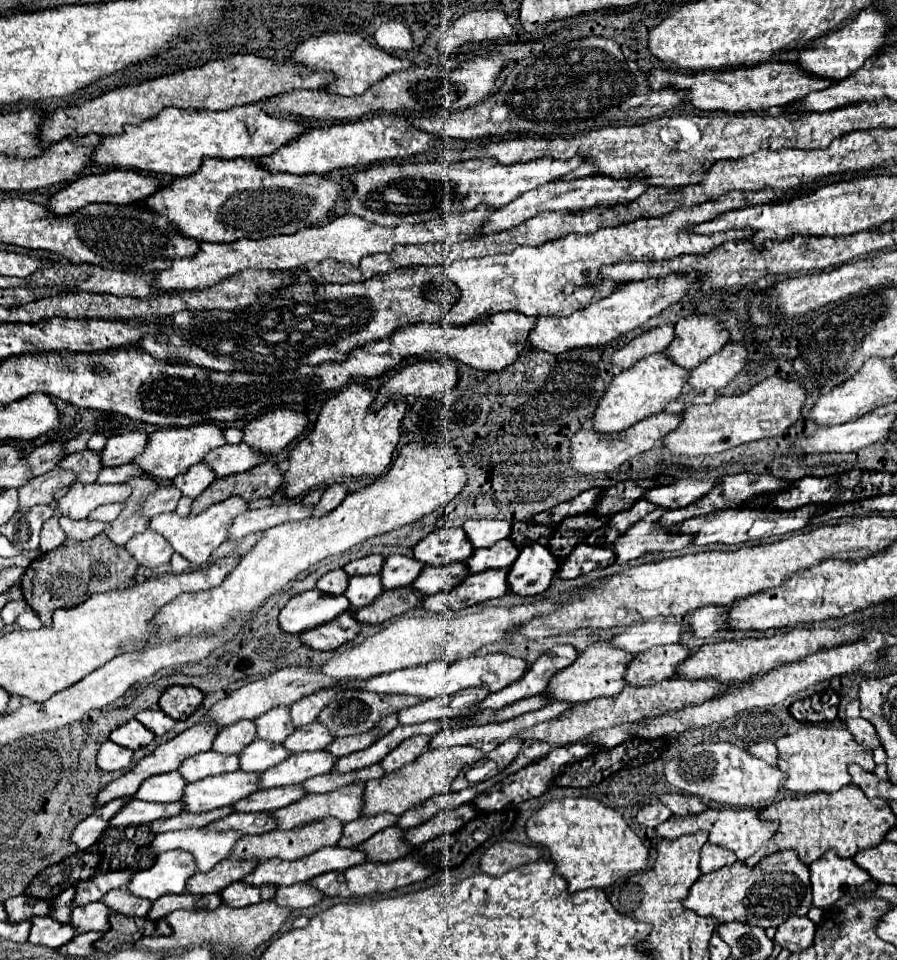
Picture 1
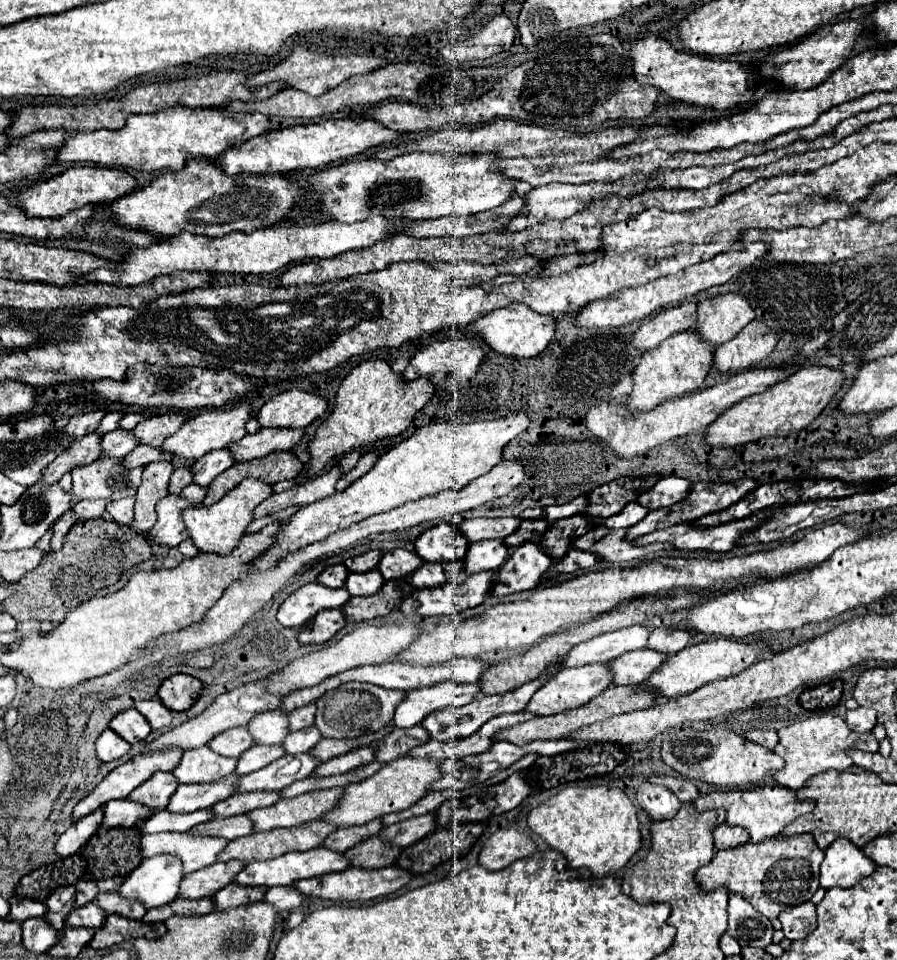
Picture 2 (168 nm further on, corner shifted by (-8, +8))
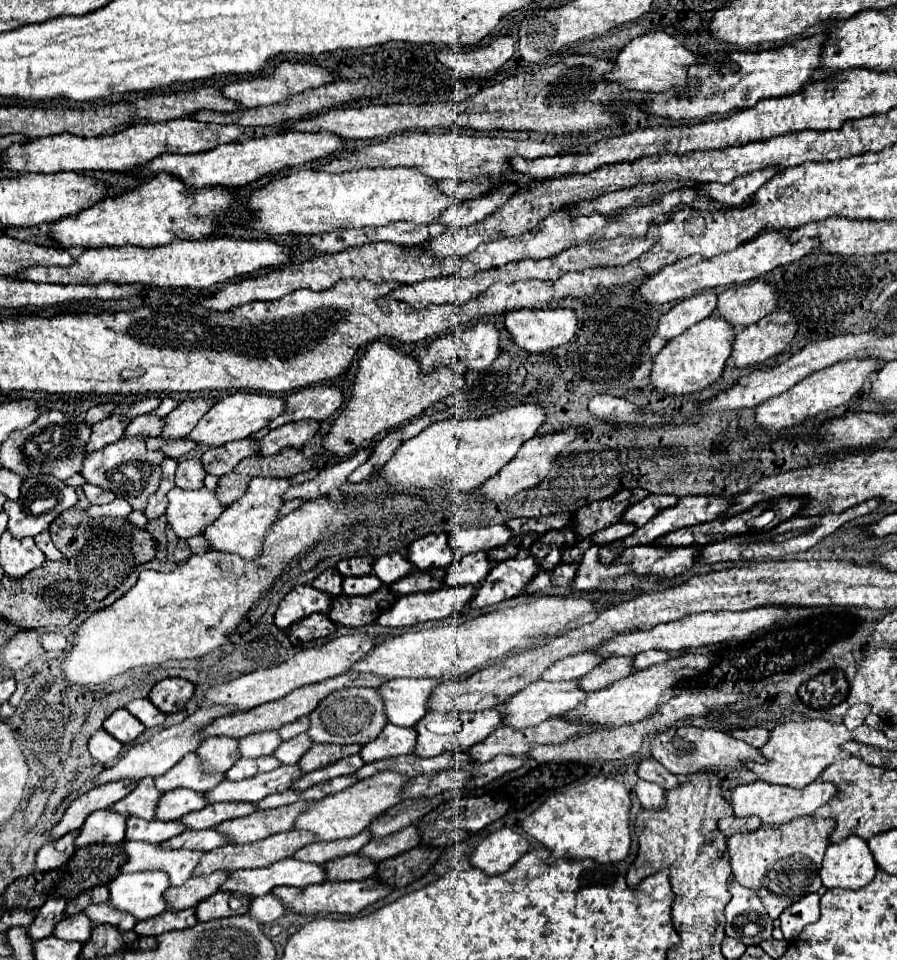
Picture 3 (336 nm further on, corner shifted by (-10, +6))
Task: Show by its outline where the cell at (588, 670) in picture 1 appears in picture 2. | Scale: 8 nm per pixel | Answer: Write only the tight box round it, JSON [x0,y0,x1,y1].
[525,663,611,717]

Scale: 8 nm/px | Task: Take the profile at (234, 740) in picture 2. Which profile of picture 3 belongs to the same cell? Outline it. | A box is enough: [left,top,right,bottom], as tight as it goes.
[197,735,241,773]

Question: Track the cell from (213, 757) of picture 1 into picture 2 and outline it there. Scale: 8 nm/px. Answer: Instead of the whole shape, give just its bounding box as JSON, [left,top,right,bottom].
[171,745,237,783]

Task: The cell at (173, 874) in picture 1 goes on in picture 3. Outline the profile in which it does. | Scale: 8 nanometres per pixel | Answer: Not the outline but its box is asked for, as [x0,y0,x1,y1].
[109,871,169,921]

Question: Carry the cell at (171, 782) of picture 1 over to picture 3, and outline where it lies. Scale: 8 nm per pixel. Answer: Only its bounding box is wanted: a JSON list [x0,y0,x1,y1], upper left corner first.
[111,777,161,819]

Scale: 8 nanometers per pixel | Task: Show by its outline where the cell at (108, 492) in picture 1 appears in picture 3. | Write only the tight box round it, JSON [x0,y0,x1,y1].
[81,437,163,509]

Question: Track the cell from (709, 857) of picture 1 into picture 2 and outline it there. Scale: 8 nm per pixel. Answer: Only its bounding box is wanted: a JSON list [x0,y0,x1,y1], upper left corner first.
[713,823,749,849]

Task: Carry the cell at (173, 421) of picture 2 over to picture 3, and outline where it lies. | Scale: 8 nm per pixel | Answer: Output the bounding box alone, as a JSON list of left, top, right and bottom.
[161,399,213,439]

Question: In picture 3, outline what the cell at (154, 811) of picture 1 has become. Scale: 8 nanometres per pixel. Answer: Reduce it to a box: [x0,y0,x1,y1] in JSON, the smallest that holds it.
[75,809,127,847]

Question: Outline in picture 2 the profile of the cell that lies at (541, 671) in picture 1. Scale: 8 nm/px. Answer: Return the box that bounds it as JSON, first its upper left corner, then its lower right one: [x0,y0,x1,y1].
[421,677,545,741]

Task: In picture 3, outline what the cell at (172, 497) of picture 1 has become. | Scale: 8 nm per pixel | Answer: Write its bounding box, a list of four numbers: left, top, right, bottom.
[175,459,205,489]

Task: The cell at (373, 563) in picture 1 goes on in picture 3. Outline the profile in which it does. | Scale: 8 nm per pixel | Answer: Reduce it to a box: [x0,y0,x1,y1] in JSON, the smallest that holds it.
[337,557,373,575]

